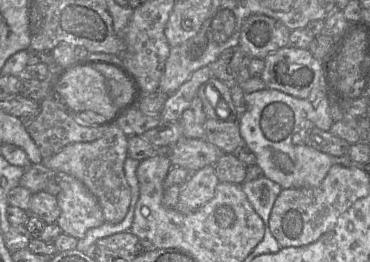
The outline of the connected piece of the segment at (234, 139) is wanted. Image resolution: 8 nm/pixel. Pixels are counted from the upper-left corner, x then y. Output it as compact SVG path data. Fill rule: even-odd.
M207 119L205 122L205 140L218 147L224 154L236 154L239 148L246 146L240 134L238 120Z

